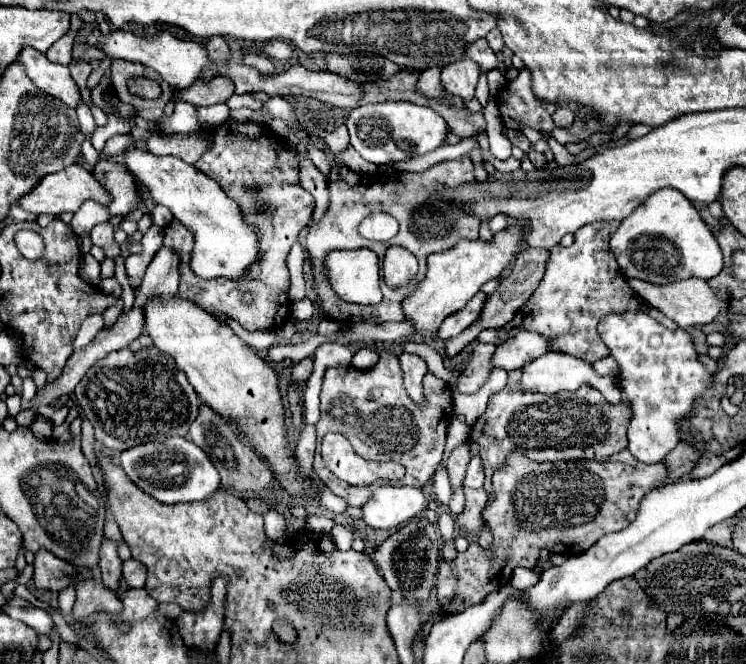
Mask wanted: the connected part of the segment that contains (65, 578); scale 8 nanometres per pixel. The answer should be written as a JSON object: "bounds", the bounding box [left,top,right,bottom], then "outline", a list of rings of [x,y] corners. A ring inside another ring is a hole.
{"bounds":[34,549,76,593],"outline":[[[42,549],[40,553],[36,553],[36,561],[34,561],[34,585],[38,589],[60,593],[70,585],[74,571],[76,571],[74,565]]]}

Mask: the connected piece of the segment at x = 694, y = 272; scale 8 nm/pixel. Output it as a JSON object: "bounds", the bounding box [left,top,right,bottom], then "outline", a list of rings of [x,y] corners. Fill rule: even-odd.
{"bounds":[610,187,724,285],"outline":[[[672,187],[656,189],[652,197],[640,203],[614,231],[610,247],[626,277],[638,277],[656,285],[668,285],[690,277],[708,281],[724,267],[722,251],[714,233],[704,223],[694,203]]]}

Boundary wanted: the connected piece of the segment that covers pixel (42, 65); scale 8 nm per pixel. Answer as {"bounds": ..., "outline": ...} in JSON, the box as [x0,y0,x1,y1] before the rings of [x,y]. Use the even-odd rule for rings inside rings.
{"bounds":[18,45,80,107],"outline":[[[28,45],[22,47],[18,61],[22,61],[26,75],[32,79],[32,83],[38,89],[64,101],[70,107],[76,107],[80,103],[80,91],[66,65],[48,61],[44,53],[40,53]]]}

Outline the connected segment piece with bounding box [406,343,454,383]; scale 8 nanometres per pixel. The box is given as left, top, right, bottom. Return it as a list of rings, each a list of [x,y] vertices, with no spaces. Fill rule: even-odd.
[[[408,343],[408,345],[406,345],[406,351],[420,355],[420,357],[428,363],[428,371],[430,371],[432,375],[436,375],[438,379],[442,379],[442,381],[446,381],[446,383],[452,383],[452,381],[454,381],[454,373],[442,365],[440,355],[438,355],[430,345],[426,345],[426,343]]]

